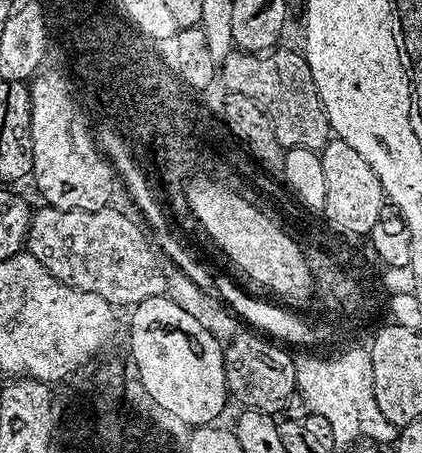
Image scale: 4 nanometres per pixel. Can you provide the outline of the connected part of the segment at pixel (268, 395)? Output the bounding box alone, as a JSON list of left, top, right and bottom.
[224,332,297,416]

